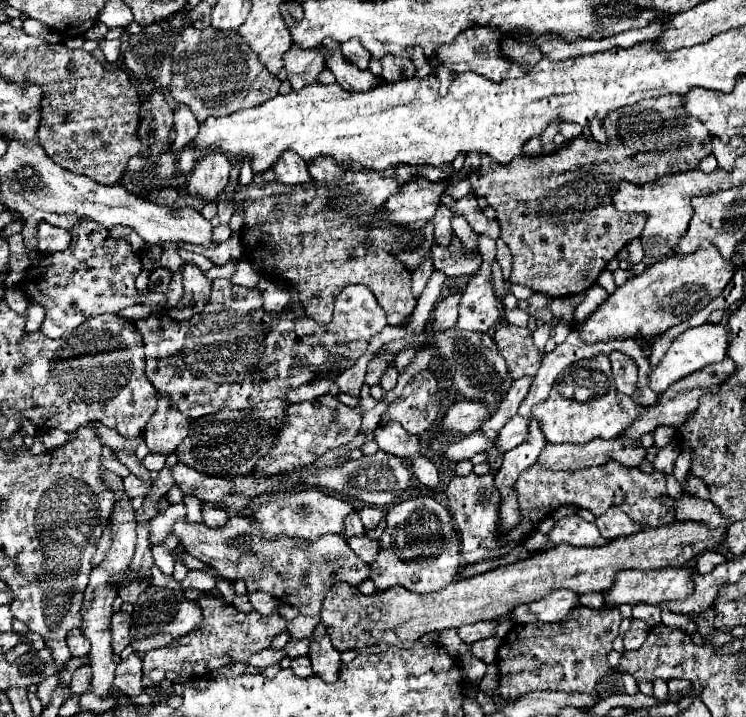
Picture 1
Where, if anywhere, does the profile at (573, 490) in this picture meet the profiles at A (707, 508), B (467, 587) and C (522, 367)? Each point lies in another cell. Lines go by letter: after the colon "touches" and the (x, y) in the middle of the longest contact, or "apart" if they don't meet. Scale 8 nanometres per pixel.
A: touches (672, 512)
B: touches (660, 526)
C: apart

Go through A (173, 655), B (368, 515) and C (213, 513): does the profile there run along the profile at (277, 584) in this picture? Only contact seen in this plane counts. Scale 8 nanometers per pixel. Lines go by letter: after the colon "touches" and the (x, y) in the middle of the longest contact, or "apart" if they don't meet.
A: touches (310, 615)
B: apart
C: touches (217, 527)

